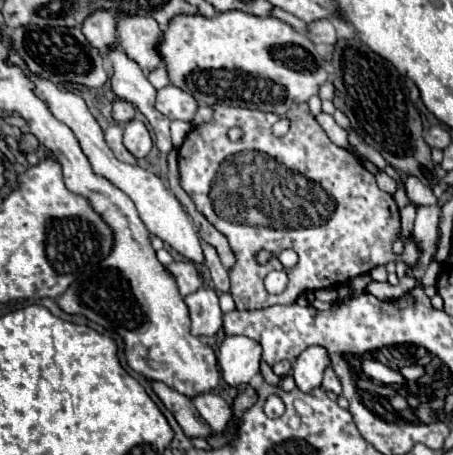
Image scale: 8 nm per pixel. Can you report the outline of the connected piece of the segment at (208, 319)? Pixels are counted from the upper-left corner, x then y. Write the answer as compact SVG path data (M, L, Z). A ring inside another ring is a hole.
M206 286L198 292L192 292L184 298L190 320L192 320L192 334L194 336L214 336L222 328L222 312L218 294L214 288Z

